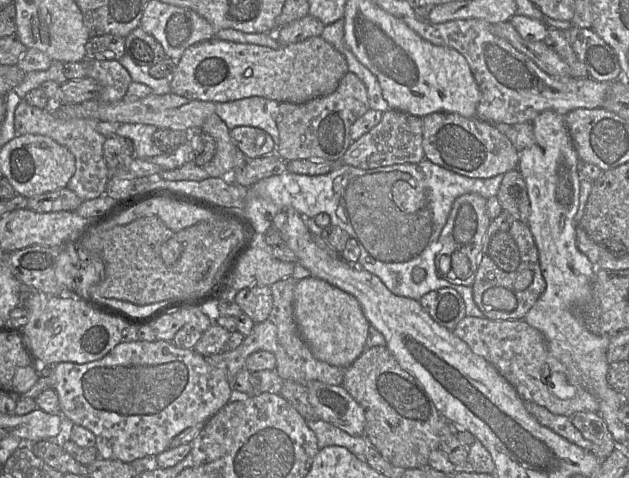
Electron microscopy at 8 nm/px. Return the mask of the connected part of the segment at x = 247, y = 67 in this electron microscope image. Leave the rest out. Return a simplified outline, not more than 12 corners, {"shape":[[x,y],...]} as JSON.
{"shape":[[321,36],[276,49],[212,38],[171,92],[302,104],[348,71]]}

